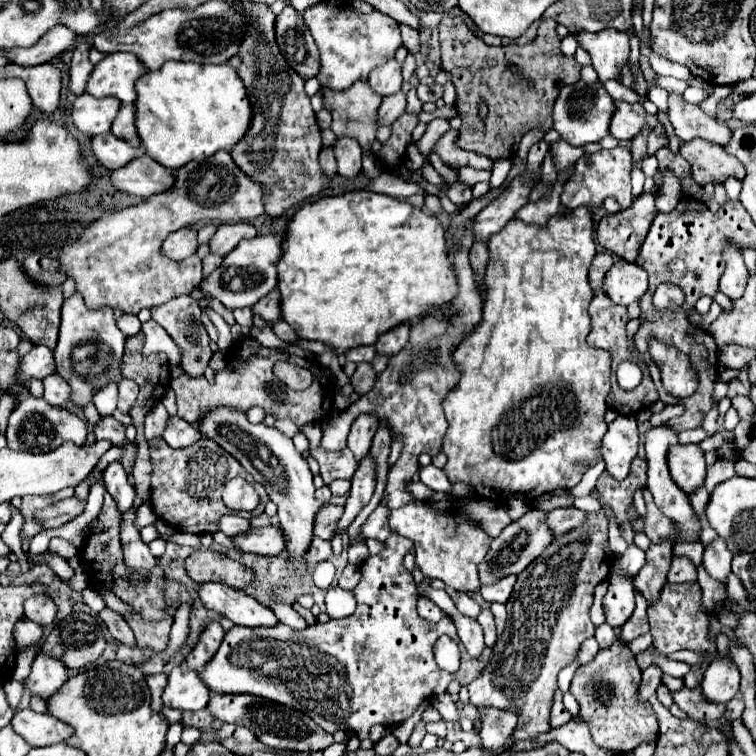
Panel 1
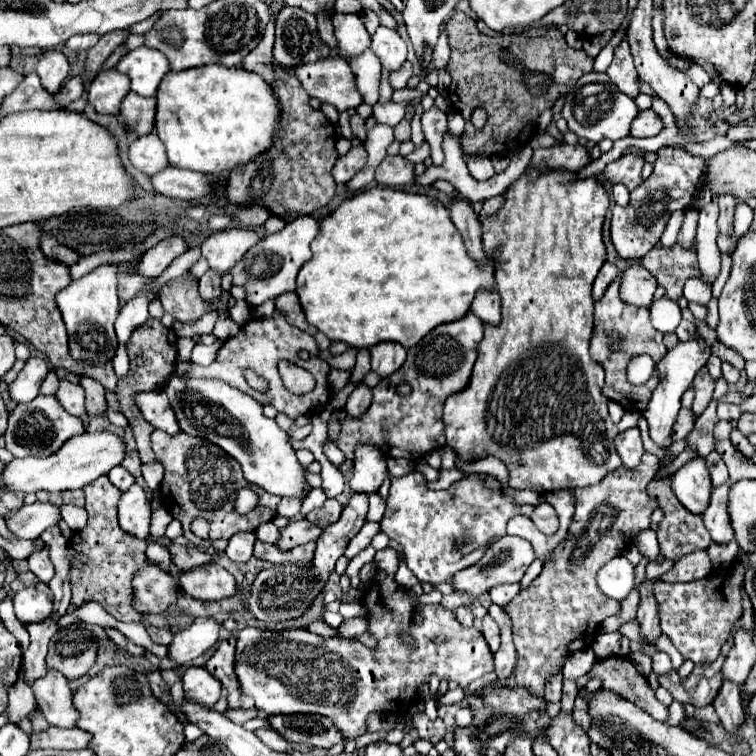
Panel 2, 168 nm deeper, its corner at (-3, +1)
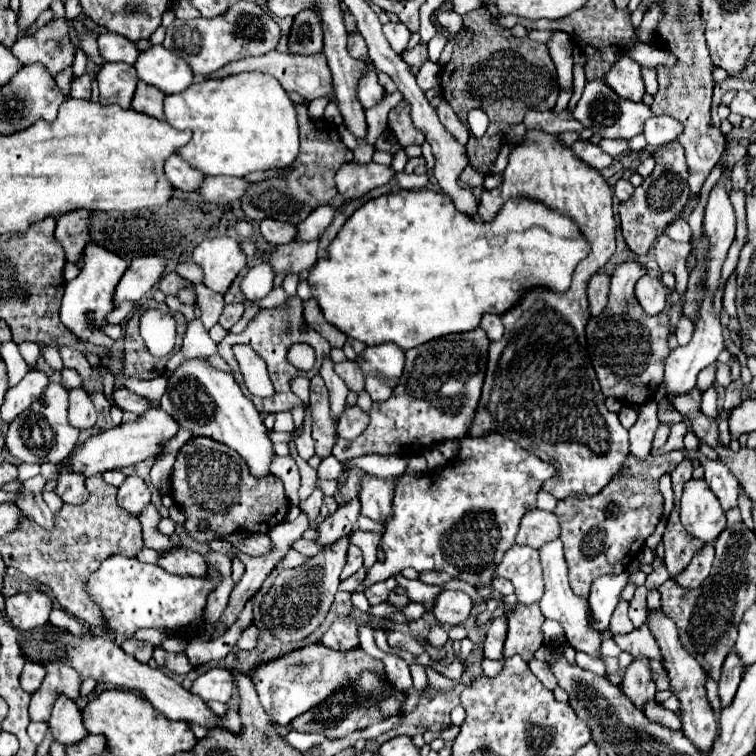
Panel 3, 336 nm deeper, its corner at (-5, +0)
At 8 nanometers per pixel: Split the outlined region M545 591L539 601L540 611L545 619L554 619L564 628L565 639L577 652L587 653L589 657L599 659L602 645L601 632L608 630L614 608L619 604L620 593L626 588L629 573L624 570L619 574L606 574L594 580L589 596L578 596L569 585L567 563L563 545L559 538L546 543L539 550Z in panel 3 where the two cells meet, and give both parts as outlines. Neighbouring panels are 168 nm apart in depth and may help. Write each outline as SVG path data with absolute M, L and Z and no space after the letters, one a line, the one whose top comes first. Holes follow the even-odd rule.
M556 538L556 540L546 543L539 550L539 554L545 583L544 595L539 601L540 611L546 617L545 619L554 619L561 623L566 633L565 639L567 639L567 643L574 647L577 652L587 653L589 657L599 659L601 657L600 647L602 645L601 631L592 628L588 622L589 596L578 596L570 588L562 542L559 538Z
M629 573L606 574L594 580L589 592L588 622L597 631L606 631L614 608L619 604L620 593L626 588Z

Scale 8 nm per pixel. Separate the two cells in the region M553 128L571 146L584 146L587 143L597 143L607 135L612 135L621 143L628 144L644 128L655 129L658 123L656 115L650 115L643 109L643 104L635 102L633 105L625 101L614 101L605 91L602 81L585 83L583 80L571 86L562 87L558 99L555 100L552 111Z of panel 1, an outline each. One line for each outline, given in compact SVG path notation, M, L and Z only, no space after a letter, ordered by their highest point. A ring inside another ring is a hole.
M583 80L562 87L552 111L553 128L571 146L597 143L610 134L609 127L616 105L613 97L605 91L602 81L585 83Z
M616 101L616 110L612 115L609 131L621 143L628 144L644 128L655 129L658 123L656 115L650 115L643 109L643 104L635 102L633 105L625 101Z

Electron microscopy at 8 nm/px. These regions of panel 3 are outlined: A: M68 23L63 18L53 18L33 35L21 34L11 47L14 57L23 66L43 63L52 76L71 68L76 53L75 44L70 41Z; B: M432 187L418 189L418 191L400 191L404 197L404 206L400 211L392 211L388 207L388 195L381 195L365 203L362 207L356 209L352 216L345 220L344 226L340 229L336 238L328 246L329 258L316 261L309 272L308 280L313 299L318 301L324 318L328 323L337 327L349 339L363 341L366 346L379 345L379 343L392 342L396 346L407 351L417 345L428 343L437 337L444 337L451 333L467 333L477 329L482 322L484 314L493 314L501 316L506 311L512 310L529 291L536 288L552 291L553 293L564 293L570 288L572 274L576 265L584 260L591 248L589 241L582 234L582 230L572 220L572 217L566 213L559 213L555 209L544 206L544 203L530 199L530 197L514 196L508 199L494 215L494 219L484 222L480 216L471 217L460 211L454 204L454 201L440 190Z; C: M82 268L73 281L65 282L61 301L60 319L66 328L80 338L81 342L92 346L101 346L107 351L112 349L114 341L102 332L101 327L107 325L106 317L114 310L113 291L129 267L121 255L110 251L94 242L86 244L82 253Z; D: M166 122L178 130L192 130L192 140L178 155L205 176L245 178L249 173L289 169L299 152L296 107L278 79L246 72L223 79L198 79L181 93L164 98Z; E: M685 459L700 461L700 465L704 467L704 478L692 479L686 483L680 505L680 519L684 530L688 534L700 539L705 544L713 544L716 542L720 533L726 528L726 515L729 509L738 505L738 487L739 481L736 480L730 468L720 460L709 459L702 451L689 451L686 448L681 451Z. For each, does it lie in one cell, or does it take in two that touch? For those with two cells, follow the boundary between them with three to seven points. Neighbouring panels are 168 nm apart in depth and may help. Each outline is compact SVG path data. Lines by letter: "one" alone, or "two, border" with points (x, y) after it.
A: one
B: one
C: one
D: one
E: two, border (704, 478), (703, 480), (725, 512)

